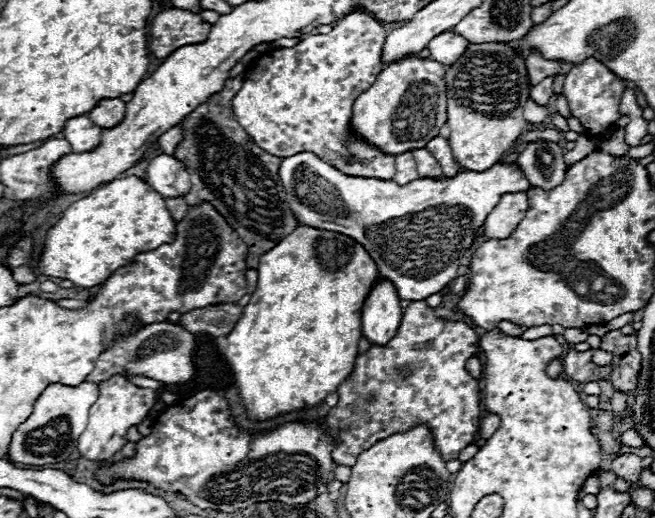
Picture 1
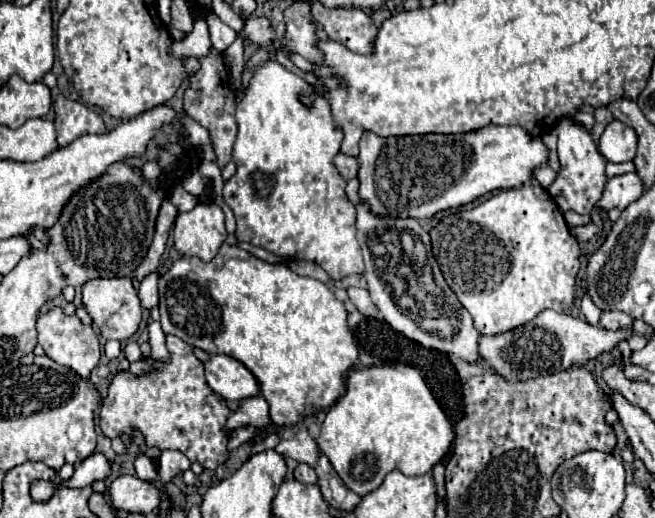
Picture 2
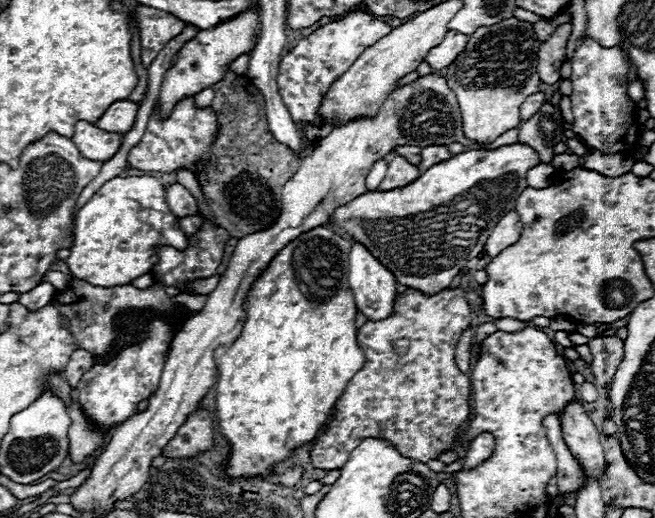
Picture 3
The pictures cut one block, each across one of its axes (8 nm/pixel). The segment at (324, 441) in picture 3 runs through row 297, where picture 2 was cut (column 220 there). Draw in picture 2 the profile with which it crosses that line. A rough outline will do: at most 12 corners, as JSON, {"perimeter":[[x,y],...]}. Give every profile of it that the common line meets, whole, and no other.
{"perimeter":[[167,335],[160,372],[117,373],[100,408],[111,440],[214,470],[230,414],[192,346]]}

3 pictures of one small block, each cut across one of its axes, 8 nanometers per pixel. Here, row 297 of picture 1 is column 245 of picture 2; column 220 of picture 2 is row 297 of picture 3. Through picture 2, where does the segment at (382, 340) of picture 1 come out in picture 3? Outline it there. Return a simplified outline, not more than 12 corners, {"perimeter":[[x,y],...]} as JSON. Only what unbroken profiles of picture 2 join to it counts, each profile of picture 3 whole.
{"perimeter":[[362,244],[348,256],[348,284],[368,320],[396,302],[396,278]]}

